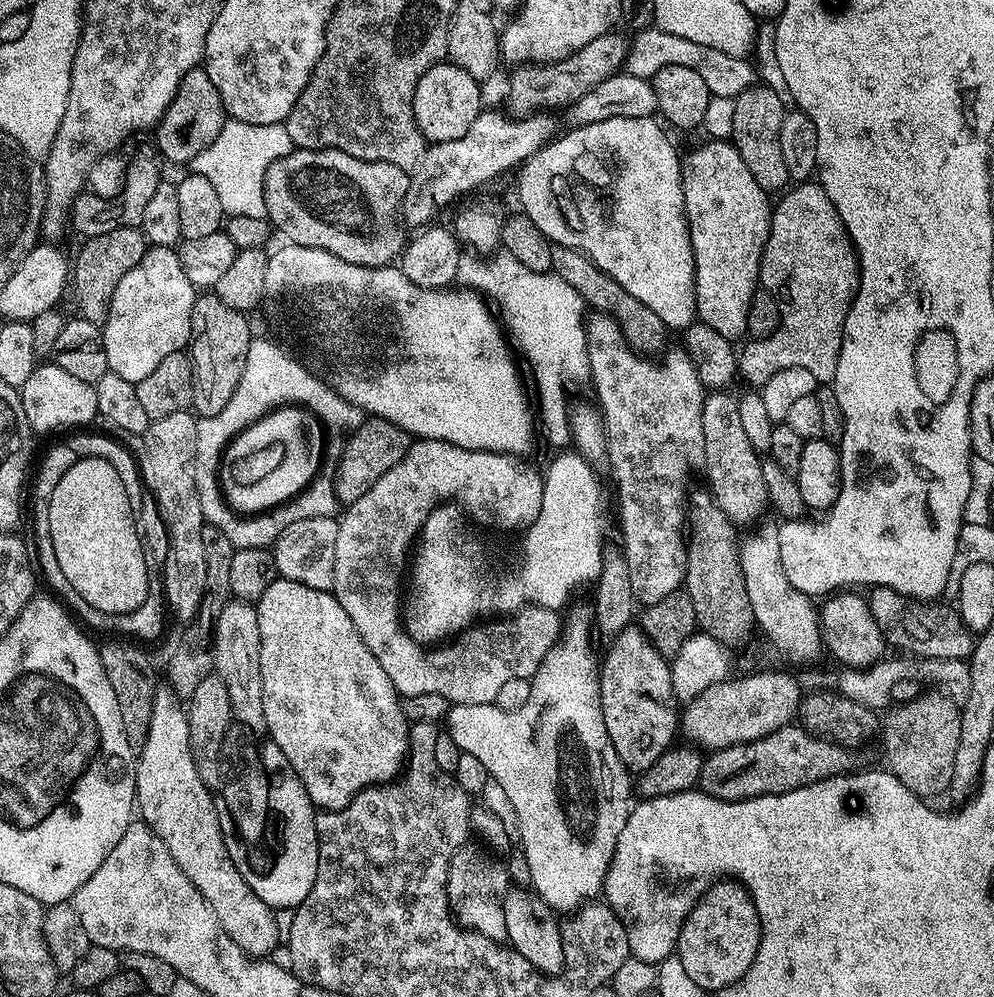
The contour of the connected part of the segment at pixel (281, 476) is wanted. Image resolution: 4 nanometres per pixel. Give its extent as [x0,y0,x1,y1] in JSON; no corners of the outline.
[218,405,323,514]

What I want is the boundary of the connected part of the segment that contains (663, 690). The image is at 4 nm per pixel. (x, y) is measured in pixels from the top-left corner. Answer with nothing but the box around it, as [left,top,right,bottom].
[599,626,678,774]

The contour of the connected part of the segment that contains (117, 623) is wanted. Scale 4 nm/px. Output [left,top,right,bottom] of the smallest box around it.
[30,444,166,640]

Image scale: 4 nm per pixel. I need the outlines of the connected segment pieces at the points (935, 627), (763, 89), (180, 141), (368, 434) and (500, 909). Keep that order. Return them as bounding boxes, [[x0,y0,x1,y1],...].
[[866,586,974,659],[730,82,789,194],[154,66,226,165],[336,416,414,506],[448,844,510,942]]

